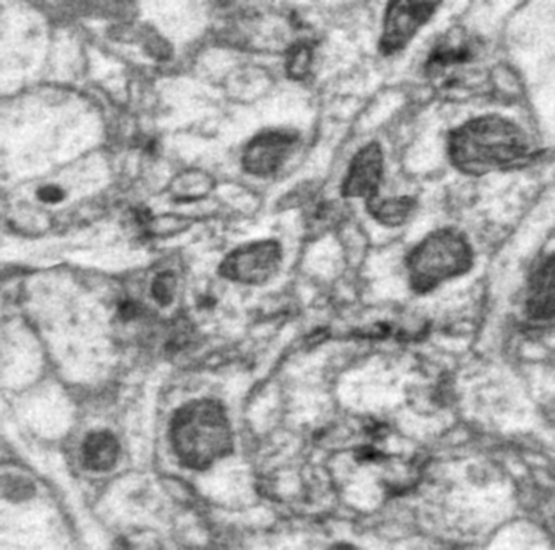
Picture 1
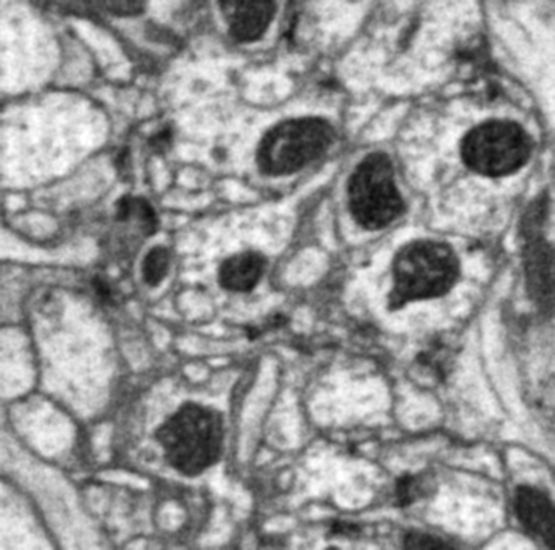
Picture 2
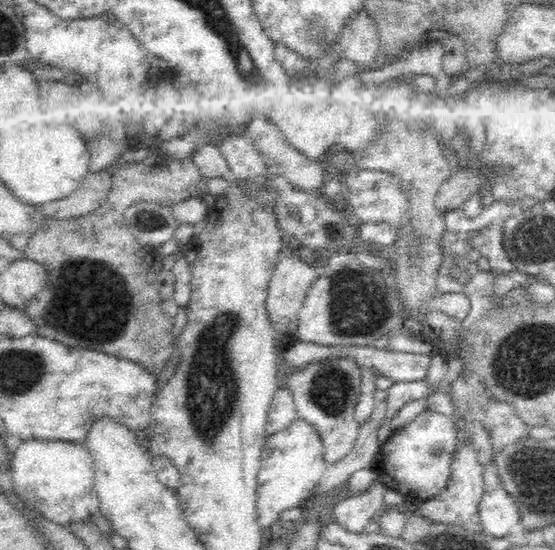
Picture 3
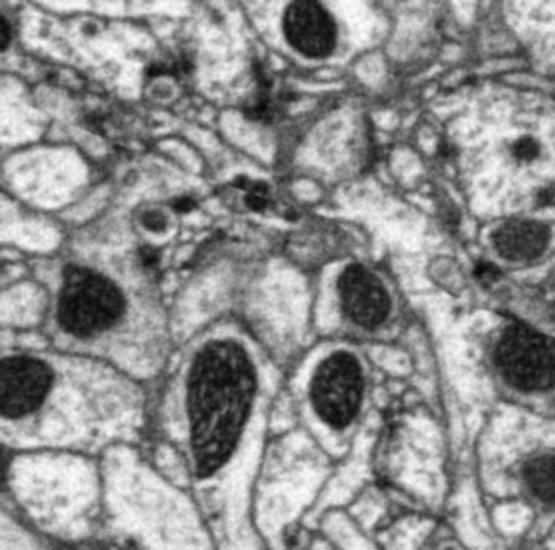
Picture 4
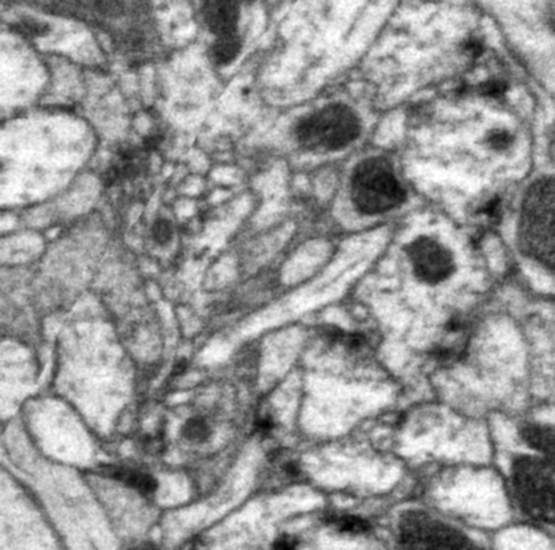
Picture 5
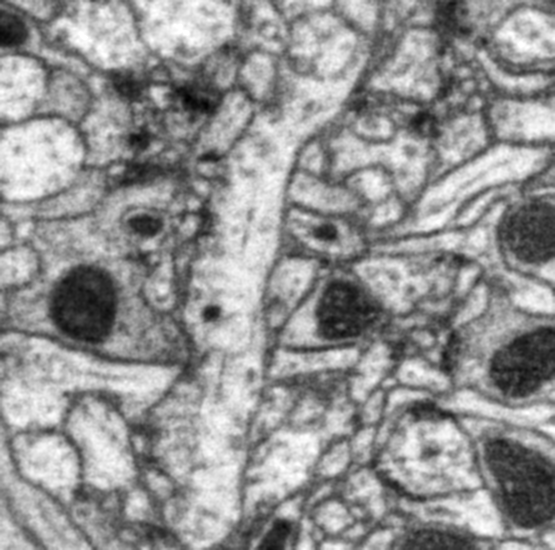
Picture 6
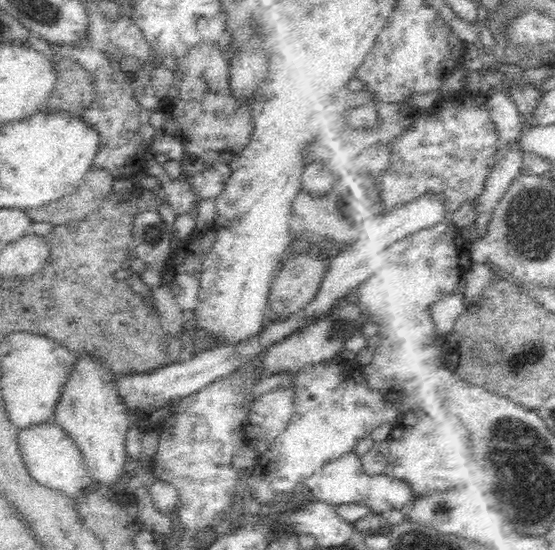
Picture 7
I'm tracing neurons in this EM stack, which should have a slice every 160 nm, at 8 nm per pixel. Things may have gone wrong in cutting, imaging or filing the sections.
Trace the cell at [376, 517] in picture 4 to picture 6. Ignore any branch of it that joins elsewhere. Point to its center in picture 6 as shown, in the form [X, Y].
[330, 515]

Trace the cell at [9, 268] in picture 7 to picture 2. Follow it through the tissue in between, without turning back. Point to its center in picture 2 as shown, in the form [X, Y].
[38, 225]

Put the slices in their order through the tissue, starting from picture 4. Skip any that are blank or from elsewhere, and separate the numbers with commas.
4, 3, 6, 7, 5, 2, 1

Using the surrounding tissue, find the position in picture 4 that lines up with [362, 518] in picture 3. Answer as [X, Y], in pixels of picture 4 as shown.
[366, 522]

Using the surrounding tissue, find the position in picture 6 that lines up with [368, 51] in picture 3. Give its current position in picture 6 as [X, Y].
[375, 51]

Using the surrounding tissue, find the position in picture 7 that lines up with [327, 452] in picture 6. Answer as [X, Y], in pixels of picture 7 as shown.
[330, 458]

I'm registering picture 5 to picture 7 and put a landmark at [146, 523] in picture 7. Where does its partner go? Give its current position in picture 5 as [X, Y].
[152, 506]

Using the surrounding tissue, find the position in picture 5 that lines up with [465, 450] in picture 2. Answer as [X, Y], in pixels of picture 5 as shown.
[474, 439]

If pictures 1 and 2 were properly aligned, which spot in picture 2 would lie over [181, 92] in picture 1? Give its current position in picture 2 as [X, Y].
[193, 88]

